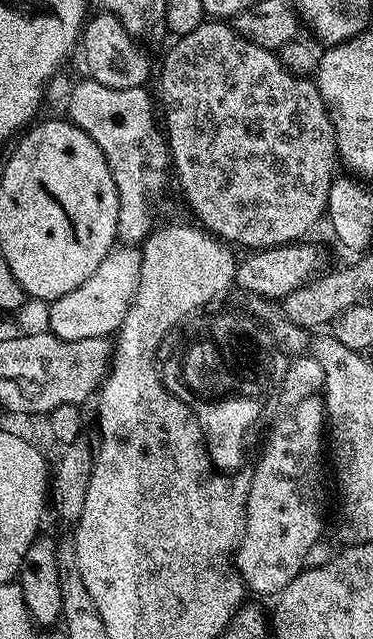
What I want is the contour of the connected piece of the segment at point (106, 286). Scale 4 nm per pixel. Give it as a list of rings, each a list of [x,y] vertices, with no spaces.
[[[116,247],[98,263],[94,275],[82,283],[82,287],[74,287],[70,295],[62,295],[57,301],[51,302],[48,309],[47,332],[53,333],[58,339],[73,341],[74,339],[94,339],[95,337],[111,338],[119,330],[120,324],[126,319],[126,311],[136,294],[138,275],[140,274],[140,249],[136,247]]]

